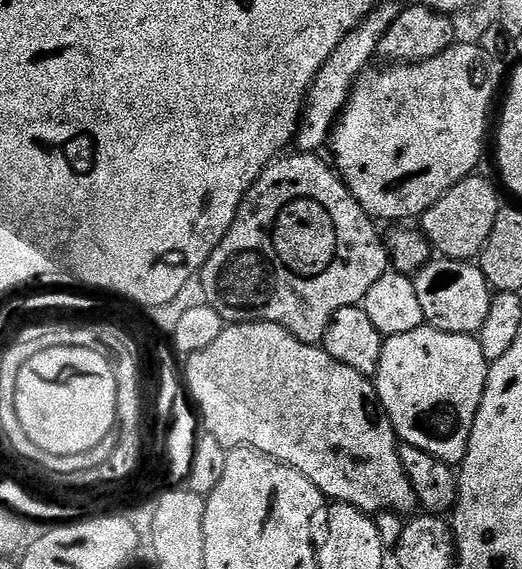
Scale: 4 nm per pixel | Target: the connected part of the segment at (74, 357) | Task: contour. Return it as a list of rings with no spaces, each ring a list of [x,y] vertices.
[[[51,348],[34,354],[18,374],[16,409],[26,438],[51,456],[82,454],[114,432],[118,390],[112,360],[94,348]]]

